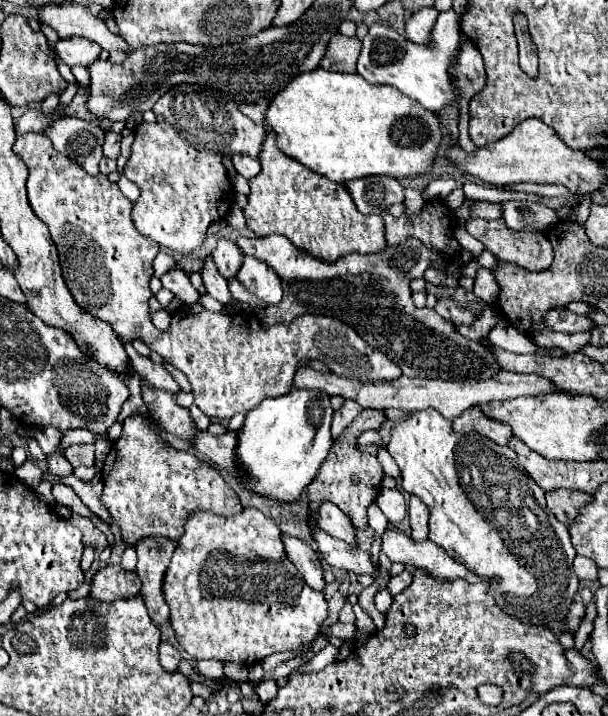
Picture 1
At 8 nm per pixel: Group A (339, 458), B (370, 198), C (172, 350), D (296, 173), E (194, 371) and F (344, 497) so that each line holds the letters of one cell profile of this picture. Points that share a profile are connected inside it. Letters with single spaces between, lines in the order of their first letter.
A F
B
C E
D

